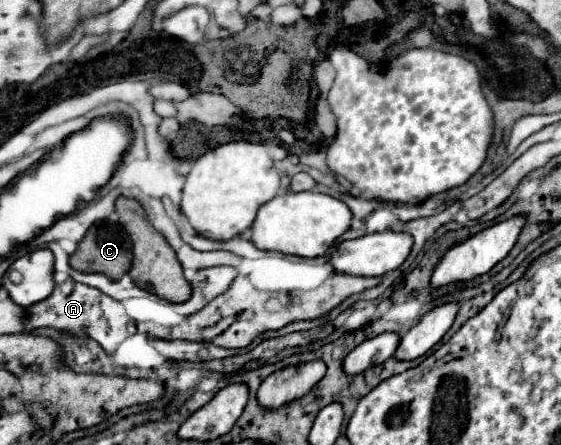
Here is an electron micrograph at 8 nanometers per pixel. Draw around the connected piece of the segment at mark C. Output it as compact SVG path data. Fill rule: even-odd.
M96 223L88 229L78 249L70 255L70 265L84 273L102 273L120 279L132 265L132 243L118 223Z

